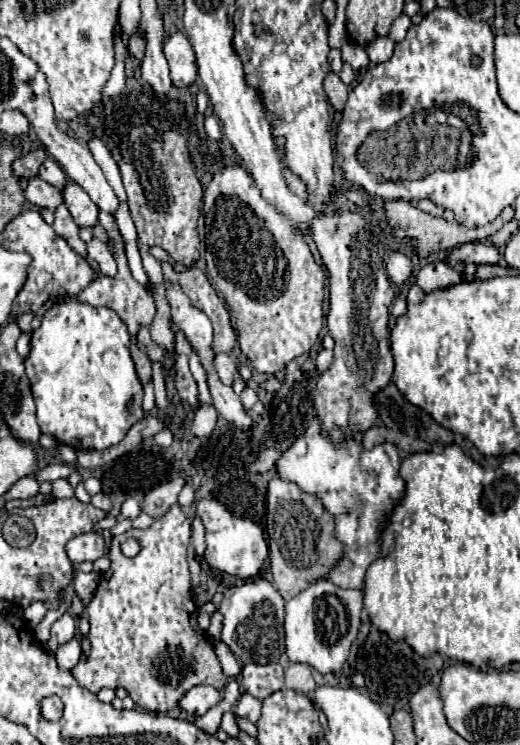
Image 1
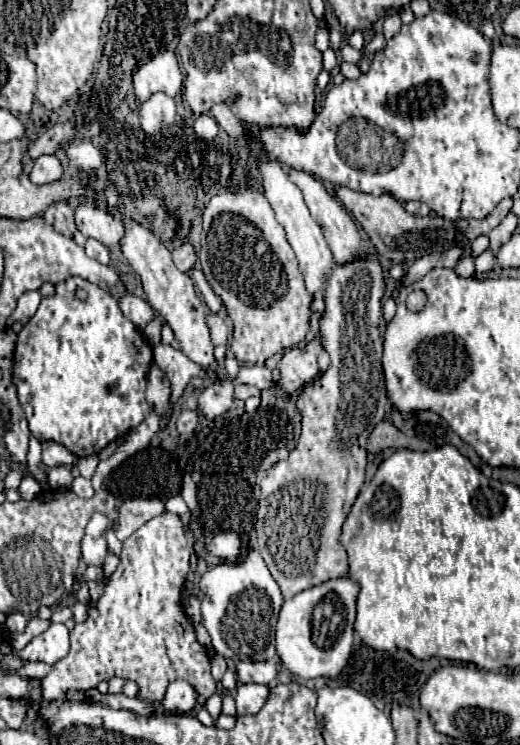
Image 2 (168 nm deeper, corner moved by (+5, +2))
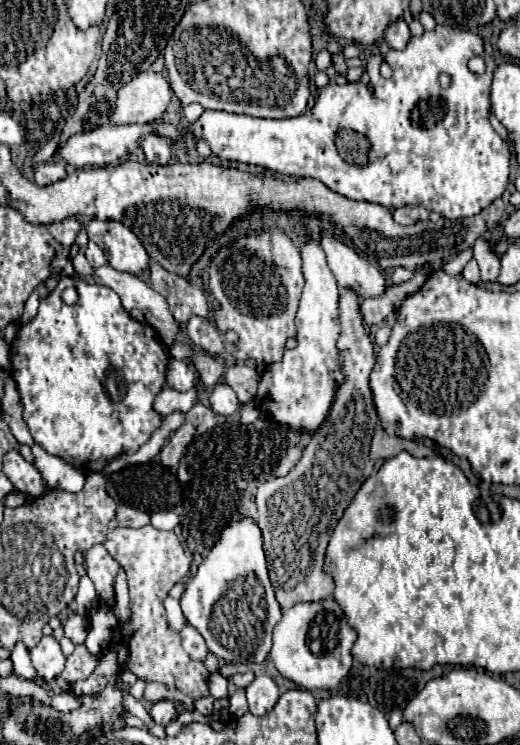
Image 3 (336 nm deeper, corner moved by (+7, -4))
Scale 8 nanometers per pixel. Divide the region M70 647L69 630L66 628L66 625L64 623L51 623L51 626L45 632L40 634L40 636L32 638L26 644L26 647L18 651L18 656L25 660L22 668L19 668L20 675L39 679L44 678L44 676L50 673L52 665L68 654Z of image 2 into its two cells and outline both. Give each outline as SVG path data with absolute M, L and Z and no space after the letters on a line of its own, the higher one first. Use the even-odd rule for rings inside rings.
M51 623L40 636L32 638L26 647L18 651L18 656L27 662L44 662L54 665L64 658L70 650L69 630L64 623Z
M24 661L22 668L19 668L20 675L29 676L31 678L44 678L50 673L51 666L44 662L27 662Z

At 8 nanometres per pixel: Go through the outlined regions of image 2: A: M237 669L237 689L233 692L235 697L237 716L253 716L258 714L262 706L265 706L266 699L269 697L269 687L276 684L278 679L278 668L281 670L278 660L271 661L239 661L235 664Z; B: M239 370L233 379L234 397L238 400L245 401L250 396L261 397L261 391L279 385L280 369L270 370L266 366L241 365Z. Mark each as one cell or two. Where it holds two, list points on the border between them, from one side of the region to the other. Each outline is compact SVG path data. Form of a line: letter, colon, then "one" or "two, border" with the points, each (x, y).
A: two, border (238, 683), (261, 683), (269, 686)
B: two, border (235, 384), (245, 383), (254, 385), (261, 390)

